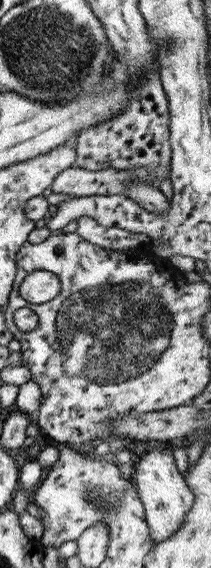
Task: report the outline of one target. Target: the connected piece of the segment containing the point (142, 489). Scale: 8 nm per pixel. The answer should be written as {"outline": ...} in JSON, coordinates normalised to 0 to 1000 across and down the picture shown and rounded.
{"outline":[[[735,780],[659,805],[640,842],[626,842],[682,891],[730,961],[848,933],[848,928],[877,919],[886,901],[919,886],[919,870],[872,847],[872,836],[839,826],[820,796],[825,789],[810,783]]]}

